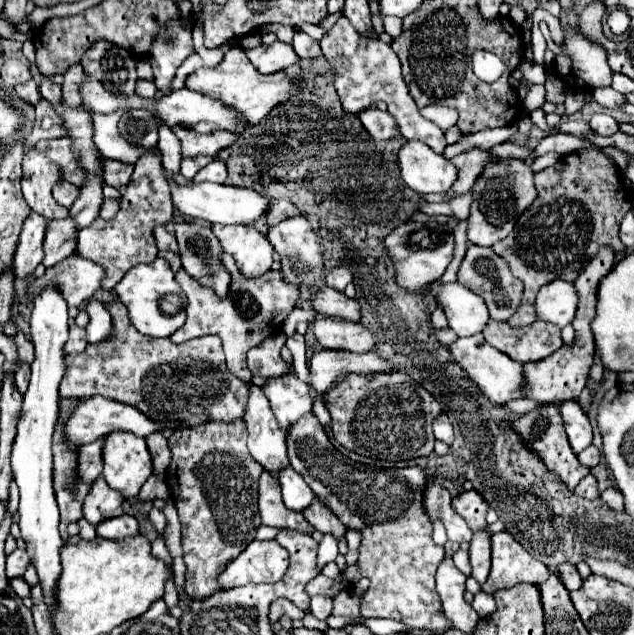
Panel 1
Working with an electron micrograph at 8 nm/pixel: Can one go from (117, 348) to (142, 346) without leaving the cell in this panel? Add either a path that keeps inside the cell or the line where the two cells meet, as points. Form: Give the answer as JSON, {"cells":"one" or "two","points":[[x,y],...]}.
{"cells":"one","points":[[130,346]]}

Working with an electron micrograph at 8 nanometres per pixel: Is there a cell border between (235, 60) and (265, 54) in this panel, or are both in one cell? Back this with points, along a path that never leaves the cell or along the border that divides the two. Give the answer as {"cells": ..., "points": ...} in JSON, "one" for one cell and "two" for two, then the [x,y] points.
{"cells":"two","points":[[244,50],[247,60],[250,61],[250,63],[254,65],[254,67],[260,73],[272,74],[277,73],[278,71],[285,70]]}

